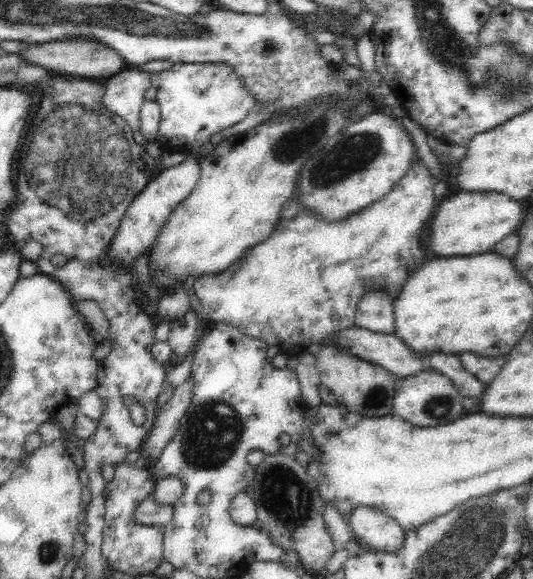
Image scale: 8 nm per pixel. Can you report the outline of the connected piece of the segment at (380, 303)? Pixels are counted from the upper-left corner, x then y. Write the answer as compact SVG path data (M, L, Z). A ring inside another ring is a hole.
M369 290L358 302L355 324L372 332L394 333L394 299L386 290Z

